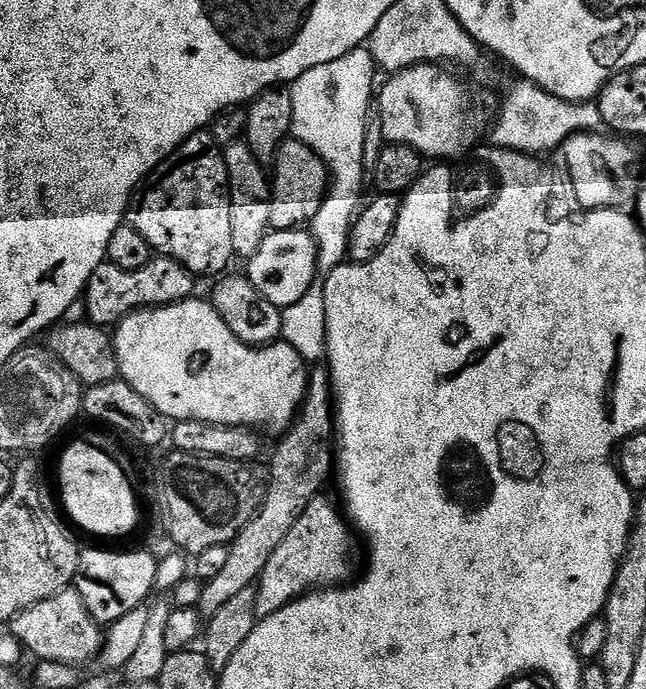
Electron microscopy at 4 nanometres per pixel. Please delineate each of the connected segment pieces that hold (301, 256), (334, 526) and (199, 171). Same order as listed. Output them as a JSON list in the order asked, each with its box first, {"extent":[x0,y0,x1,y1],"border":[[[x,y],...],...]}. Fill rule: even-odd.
[{"extent":[246,227,317,310],"border":[[[303,227],[272,230],[262,246],[258,246],[258,254],[247,261],[246,275],[254,290],[258,290],[266,302],[274,302],[276,308],[283,310],[294,306],[294,302],[302,302],[302,298],[306,298],[306,294],[317,283],[316,254],[316,239],[311,231]]]},{"extent":[255,494,357,617],"border":[[[321,494],[310,502],[310,506],[306,506],[302,518],[294,522],[294,530],[282,538],[282,546],[278,546],[270,562],[266,562],[266,570],[262,570],[255,585],[257,617],[278,614],[278,610],[299,596],[306,596],[316,589],[344,586],[353,579],[352,555],[356,552],[357,537],[353,525],[345,519],[342,512],[340,517],[339,510],[326,497],[327,495]]]},{"extent":[126,130,234,278],"border":[[[201,130],[191,136],[149,174],[148,179],[133,195],[126,220],[134,226],[134,230],[138,230],[138,234],[142,234],[142,238],[146,238],[146,242],[150,242],[153,253],[174,258],[197,278],[216,278],[229,271],[228,263],[234,260],[234,253],[230,242],[228,171],[224,161],[224,148],[216,143],[211,131]]]}]

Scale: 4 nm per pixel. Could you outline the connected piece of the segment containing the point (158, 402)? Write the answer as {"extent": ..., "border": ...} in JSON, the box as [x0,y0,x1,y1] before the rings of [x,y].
{"extent":[114,299,305,438],"border":[[[200,299],[184,300],[165,308],[142,308],[115,325],[114,343],[120,376],[169,421],[193,420],[231,428],[250,428],[260,434],[269,432],[273,438],[283,436],[304,403],[305,389],[283,388],[276,384],[280,380],[279,374],[272,372],[272,355],[278,350],[276,344],[253,346],[242,342],[234,330],[222,322],[211,303]]]}

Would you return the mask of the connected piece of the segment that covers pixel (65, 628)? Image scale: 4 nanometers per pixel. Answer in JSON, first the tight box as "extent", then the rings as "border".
{"extent":[10,586,105,666],"border":[[[75,586],[64,588],[54,598],[46,598],[18,614],[10,621],[11,635],[15,636],[19,644],[23,644],[29,653],[37,658],[47,654],[50,663],[62,663],[81,666],[87,660],[94,661],[101,655],[105,642],[105,629],[97,624],[96,619],[86,610],[86,602],[82,594],[78,594]]]}

